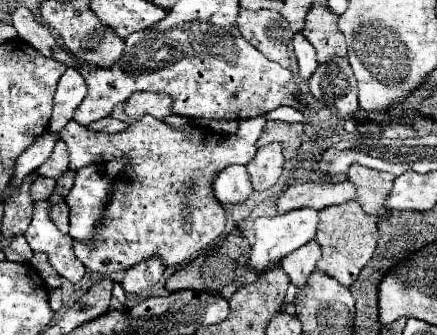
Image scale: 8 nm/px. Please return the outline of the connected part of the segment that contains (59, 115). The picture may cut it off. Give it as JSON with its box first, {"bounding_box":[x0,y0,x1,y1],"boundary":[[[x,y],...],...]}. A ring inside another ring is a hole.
{"bounding_box":[49,68,87,134],"boundary":[[[67,68],[65,74],[59,78],[55,100],[53,100],[53,116],[49,124],[49,130],[53,134],[59,134],[65,128],[65,124],[73,118],[73,112],[81,104],[85,94],[87,94],[87,86],[79,70]]]}

